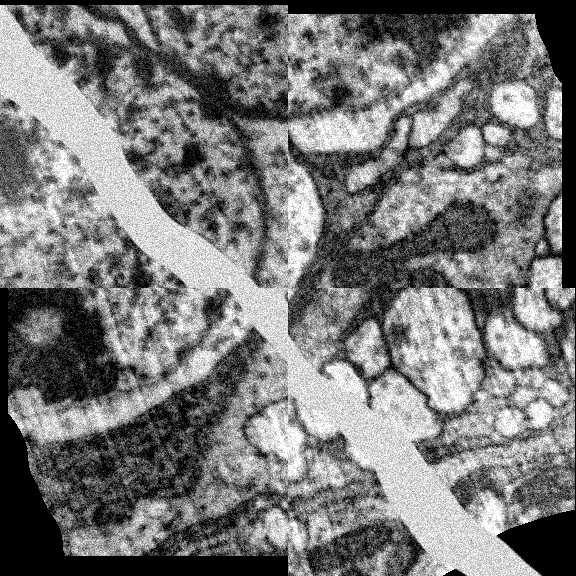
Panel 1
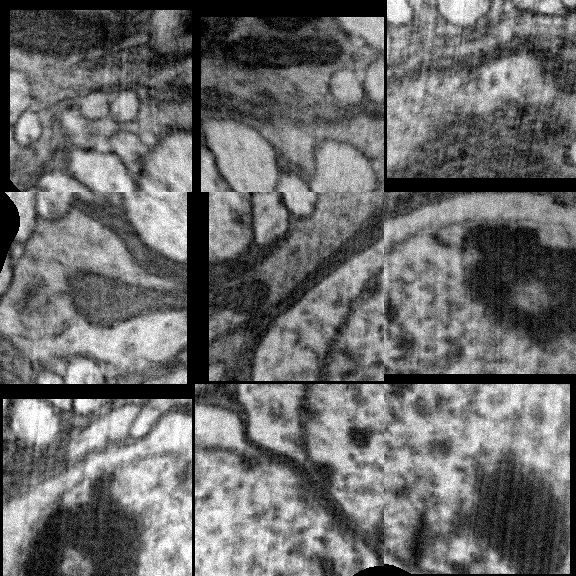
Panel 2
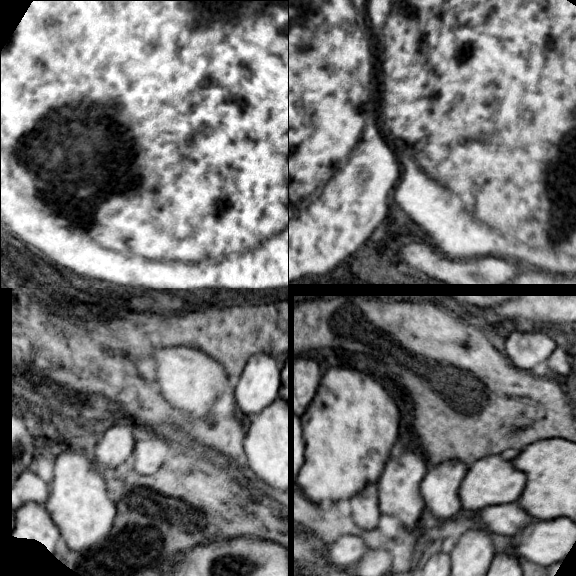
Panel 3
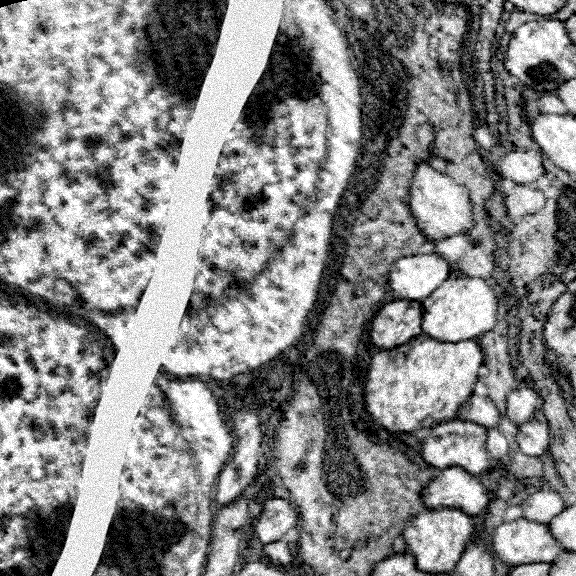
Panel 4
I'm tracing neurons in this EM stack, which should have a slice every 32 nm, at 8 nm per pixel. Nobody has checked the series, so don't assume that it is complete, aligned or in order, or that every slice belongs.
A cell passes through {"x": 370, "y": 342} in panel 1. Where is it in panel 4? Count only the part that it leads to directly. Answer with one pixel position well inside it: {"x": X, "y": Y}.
{"x": 397, "y": 324}

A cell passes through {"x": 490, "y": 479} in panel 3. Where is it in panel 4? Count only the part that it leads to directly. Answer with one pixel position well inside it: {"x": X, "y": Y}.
{"x": 435, "y": 539}

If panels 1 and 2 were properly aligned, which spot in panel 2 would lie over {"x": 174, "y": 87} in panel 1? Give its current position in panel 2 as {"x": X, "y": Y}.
{"x": 354, "y": 504}

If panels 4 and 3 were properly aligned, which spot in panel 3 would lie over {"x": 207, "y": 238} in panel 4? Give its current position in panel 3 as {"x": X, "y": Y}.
{"x": 267, "y": 174}

